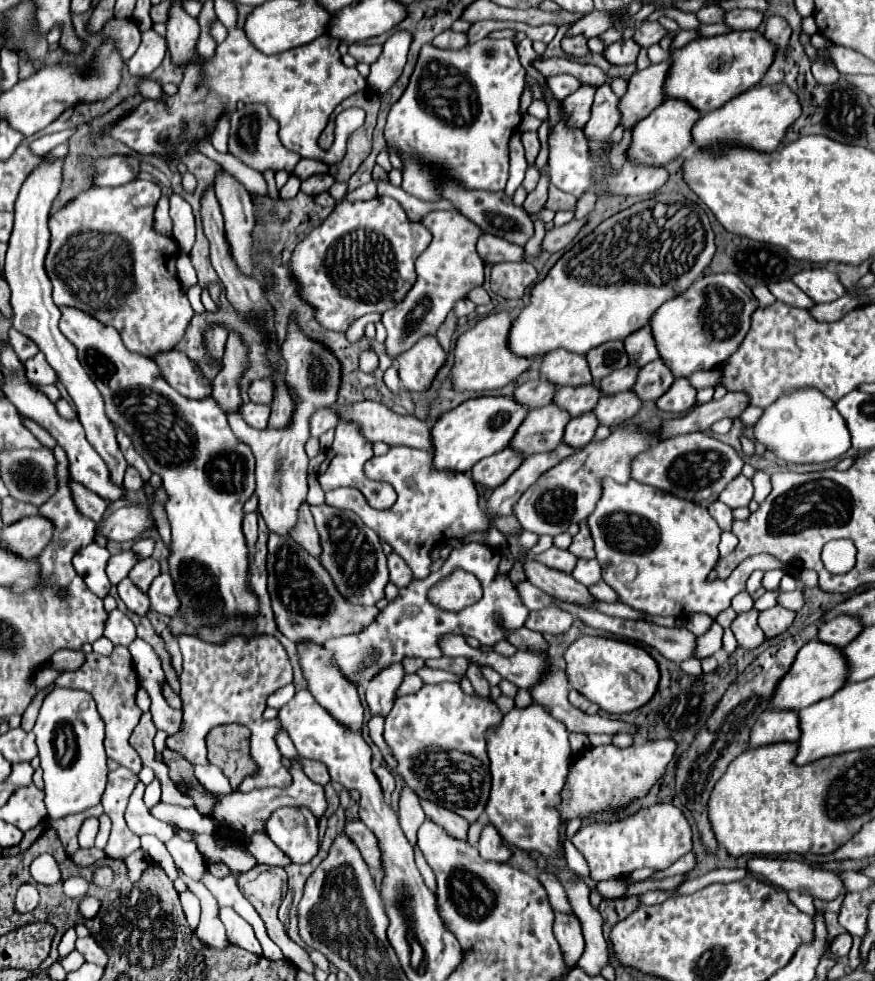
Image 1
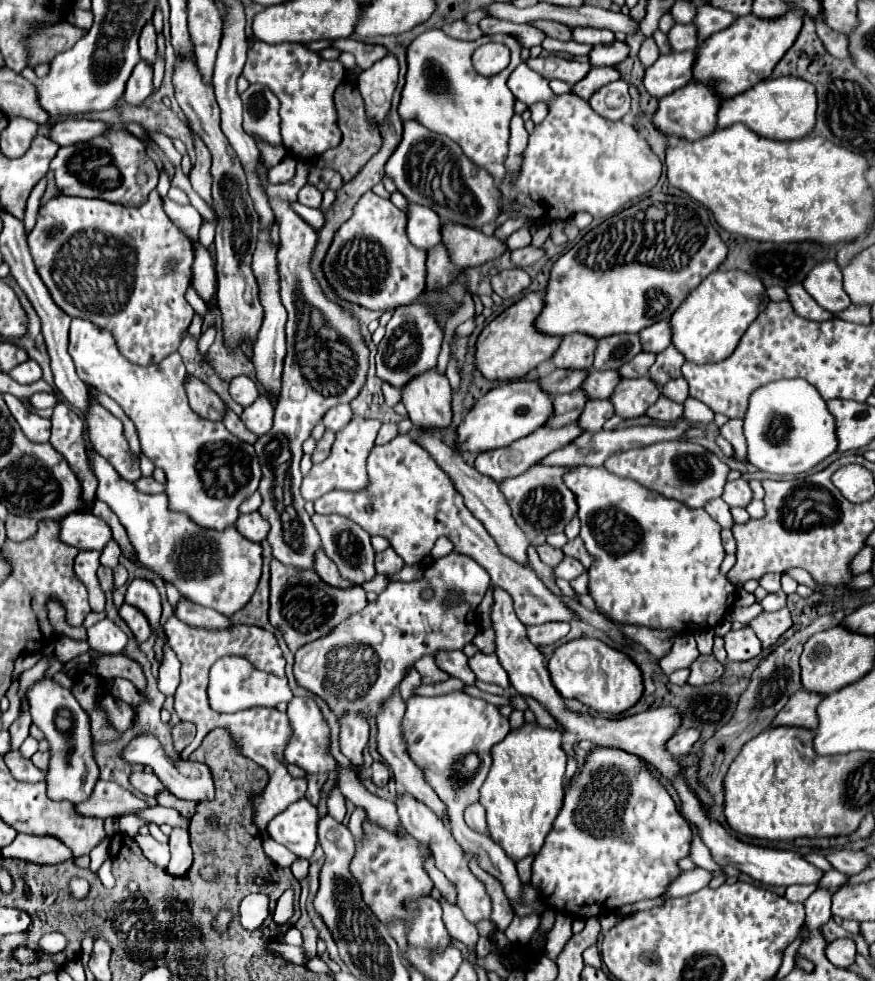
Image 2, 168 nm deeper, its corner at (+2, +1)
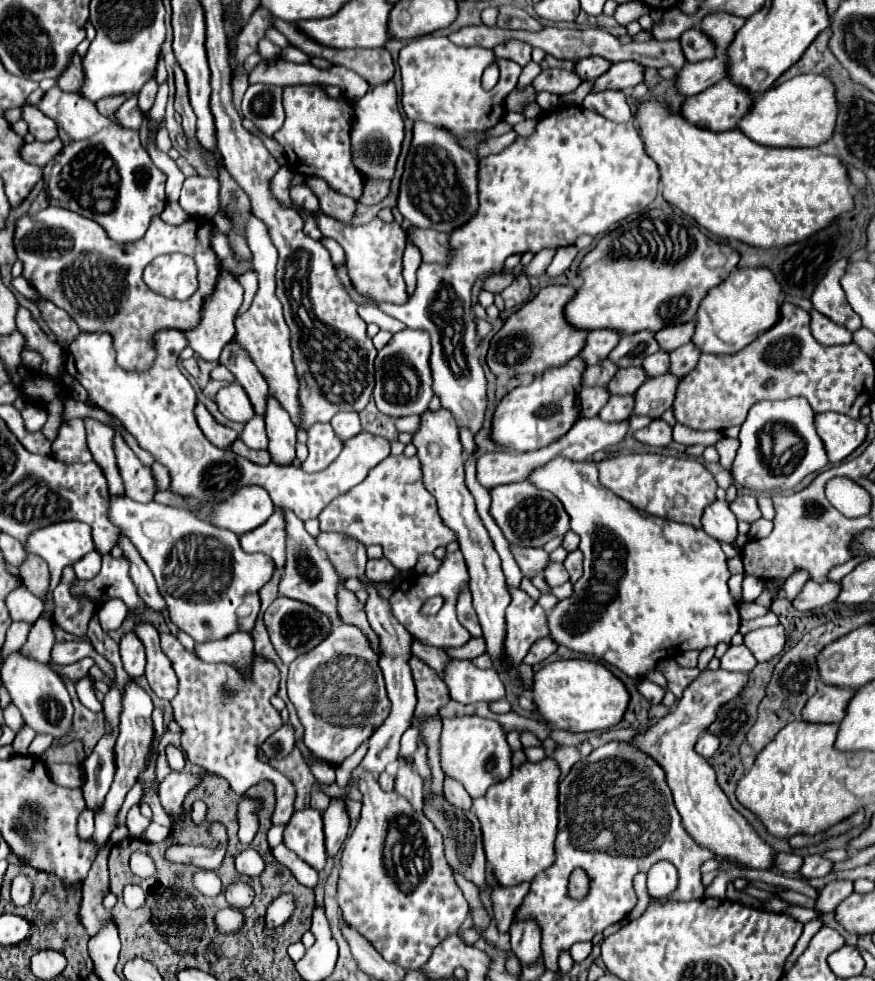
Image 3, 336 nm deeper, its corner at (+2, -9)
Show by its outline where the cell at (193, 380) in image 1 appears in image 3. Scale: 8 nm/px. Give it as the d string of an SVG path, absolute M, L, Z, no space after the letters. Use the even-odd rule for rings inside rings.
M197 402L197 406L195 406L195 418L197 418L197 424L203 430L203 434L219 448L229 448L233 438L237 438L237 432L219 424L201 402Z

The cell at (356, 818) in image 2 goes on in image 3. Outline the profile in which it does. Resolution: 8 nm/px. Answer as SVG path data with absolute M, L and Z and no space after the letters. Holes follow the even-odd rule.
M364 742L351 756L346 758L343 763L335 769L336 781L339 785L344 785L347 781L350 781L353 770L361 763L367 750L368 742Z

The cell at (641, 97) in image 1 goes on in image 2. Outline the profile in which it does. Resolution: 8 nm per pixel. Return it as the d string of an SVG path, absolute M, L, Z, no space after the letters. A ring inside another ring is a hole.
M697 50L687 52L669 52L661 56L653 66L645 72L645 90L655 96L663 98L677 88L689 84L693 80L693 64L697 60Z

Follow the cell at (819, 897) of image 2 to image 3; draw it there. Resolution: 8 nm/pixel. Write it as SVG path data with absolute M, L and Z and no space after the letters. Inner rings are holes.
M847 880L831 882L831 884L827 884L827 886L821 890L821 894L819 894L817 902L815 902L815 910L817 910L819 914L829 914L829 912L833 912L851 892L853 892L853 882L847 882Z

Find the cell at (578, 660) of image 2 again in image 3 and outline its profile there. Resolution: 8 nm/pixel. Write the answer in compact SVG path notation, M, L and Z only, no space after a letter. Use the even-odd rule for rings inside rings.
M569 658L543 666L535 674L533 700L539 714L559 730L593 732L617 726L629 704L629 692L625 684L597 660Z

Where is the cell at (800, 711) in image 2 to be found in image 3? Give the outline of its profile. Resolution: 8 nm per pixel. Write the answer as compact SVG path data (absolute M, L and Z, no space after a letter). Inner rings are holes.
M821 684L817 688L817 694L809 698L809 702L805 704L801 720L811 724L837 724L845 716L849 700L851 700L851 690Z

